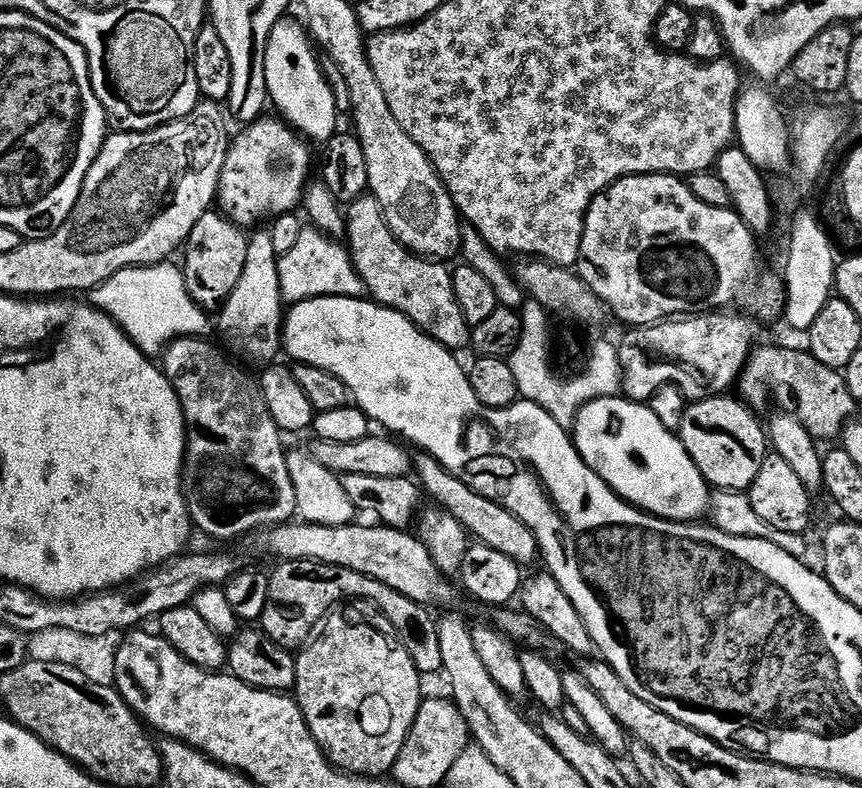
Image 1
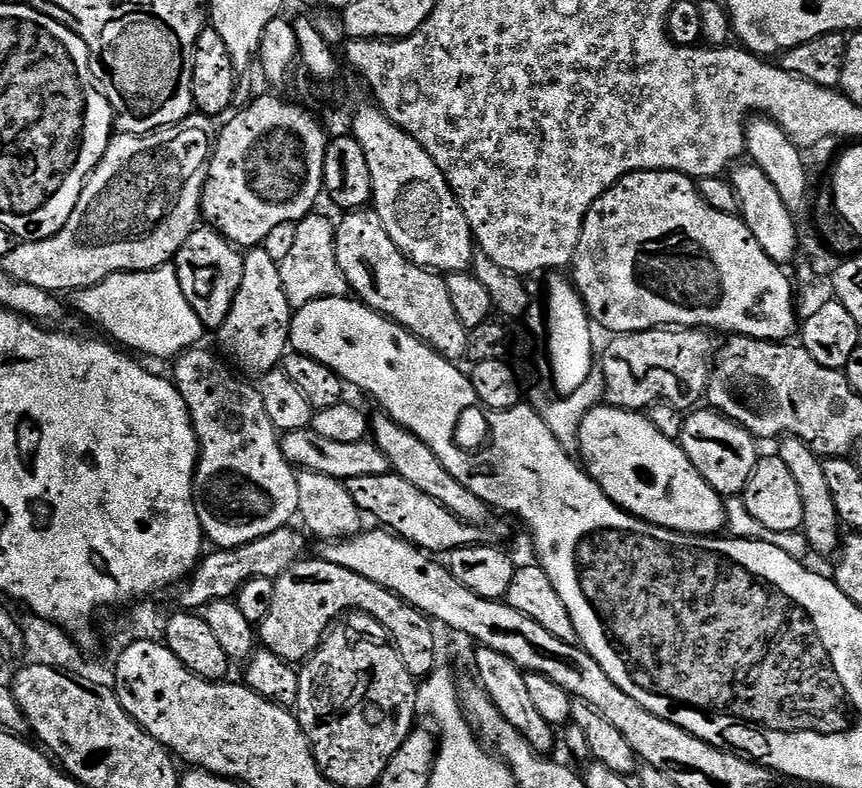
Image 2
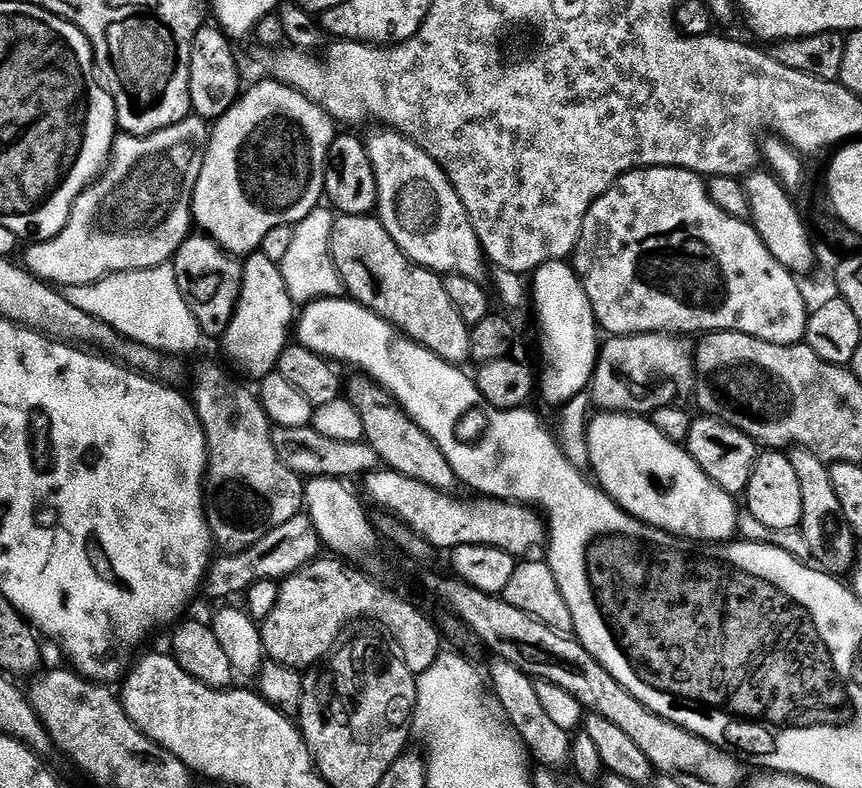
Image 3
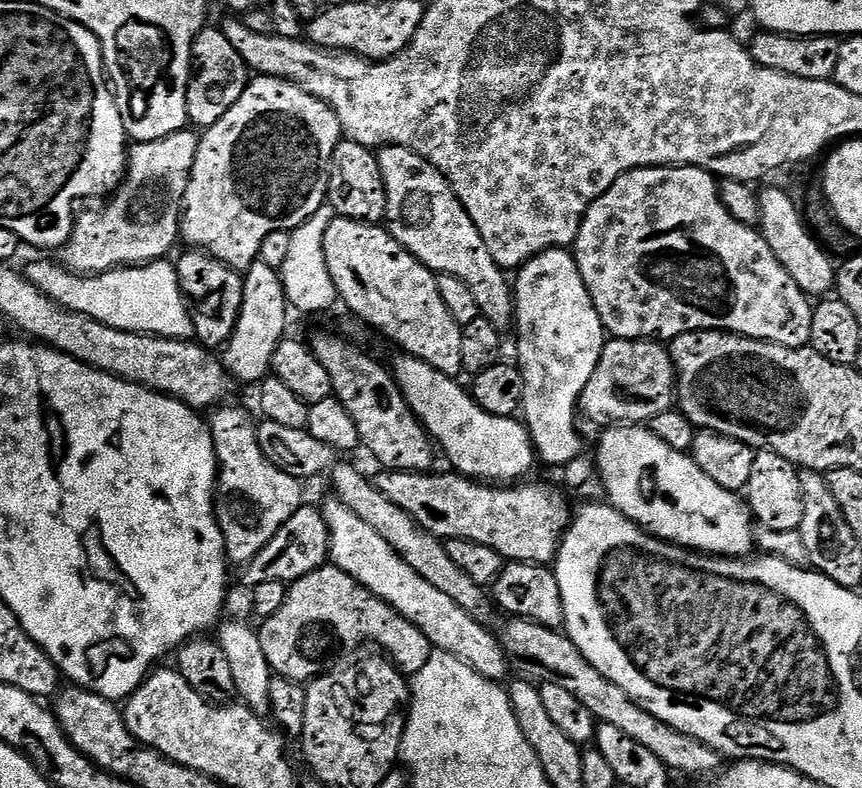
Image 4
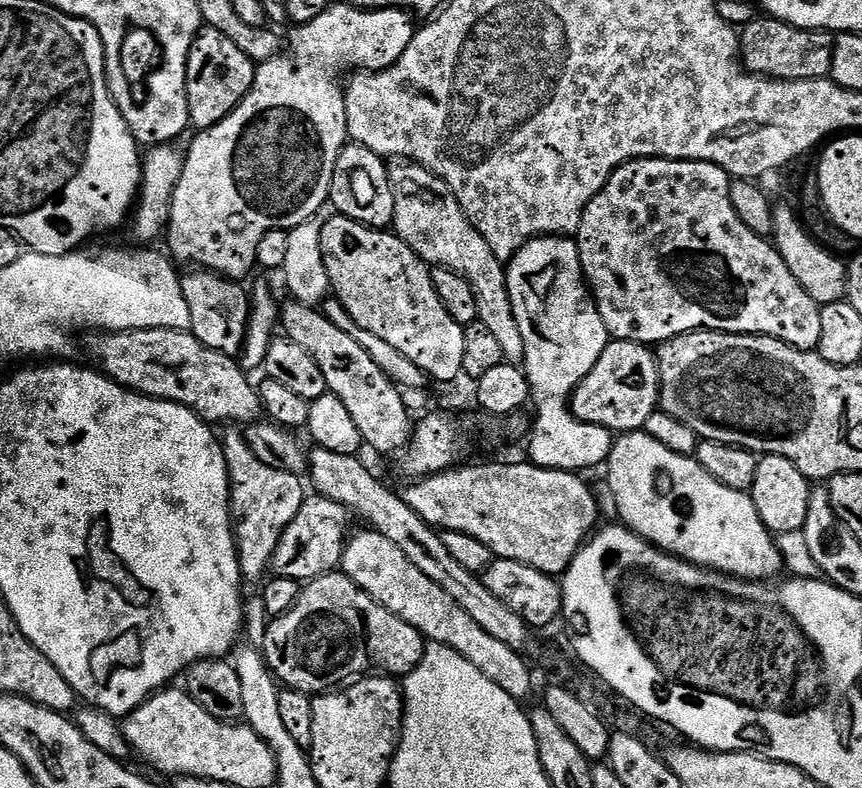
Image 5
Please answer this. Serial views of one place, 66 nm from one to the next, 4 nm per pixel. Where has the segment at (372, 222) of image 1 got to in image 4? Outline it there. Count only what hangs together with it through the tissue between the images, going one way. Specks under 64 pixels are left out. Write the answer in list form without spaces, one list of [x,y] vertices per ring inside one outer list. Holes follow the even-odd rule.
[[[337,216],[330,222],[330,230],[326,230],[324,249],[336,295],[358,319],[393,340],[401,353],[418,358],[447,376],[461,375],[464,329],[446,310],[442,294],[438,294],[437,273],[410,255],[387,227]]]

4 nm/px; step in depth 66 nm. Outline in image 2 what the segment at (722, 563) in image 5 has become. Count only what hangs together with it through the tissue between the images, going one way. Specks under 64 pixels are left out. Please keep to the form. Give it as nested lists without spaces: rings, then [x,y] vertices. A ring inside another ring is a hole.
[[[597,406],[580,427],[583,467],[592,481],[625,512],[648,524],[685,532],[691,536],[715,536],[726,528],[726,504],[698,474],[677,441],[666,438],[647,415],[627,408]]]

